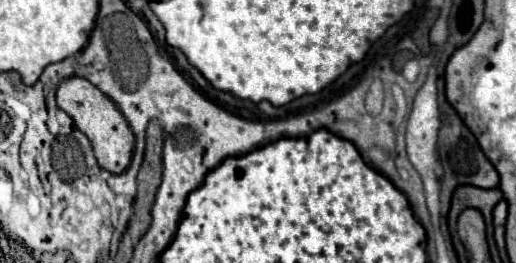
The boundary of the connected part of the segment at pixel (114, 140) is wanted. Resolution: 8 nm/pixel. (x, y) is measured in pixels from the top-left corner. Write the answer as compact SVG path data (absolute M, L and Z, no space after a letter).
M68 77L58 85L56 101L58 101L58 107L64 109L74 119L76 127L82 133L86 133L86 137L92 143L98 165L102 169L110 173L122 173L130 165L130 157L134 149L134 133L126 117L118 109L118 105L108 95L104 95L96 85L92 85L82 77Z

